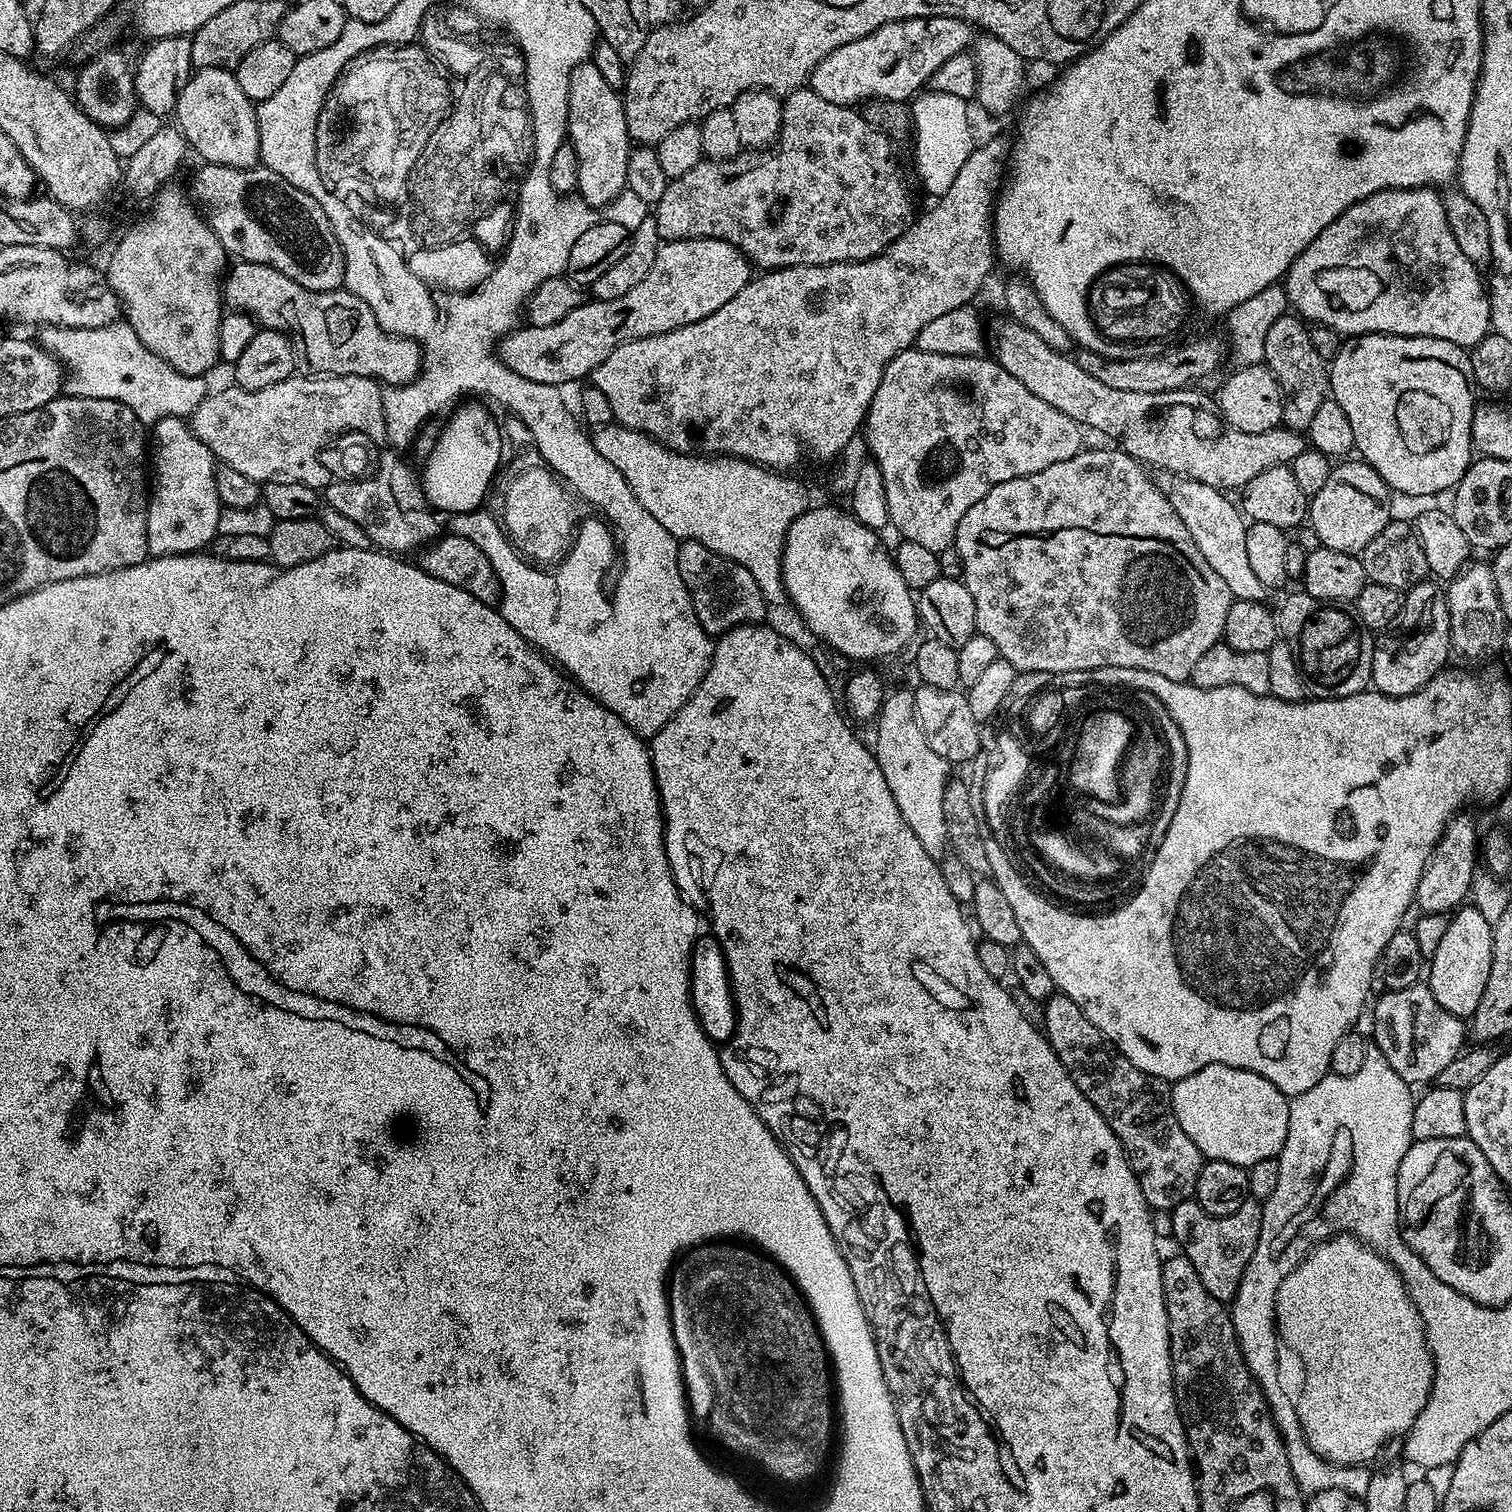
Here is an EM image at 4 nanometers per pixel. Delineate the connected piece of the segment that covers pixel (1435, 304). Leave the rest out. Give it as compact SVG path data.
M1435 187L1431 188L1391 188L1382 190L1378 194L1370 194L1354 206L1350 206L1298 258L1288 267L1288 271L1282 280L1282 287L1285 295L1288 296L1288 303L1293 313L1299 314L1305 321L1322 328L1333 328L1339 332L1341 337L1351 338L1353 336L1369 336L1371 332L1377 332L1383 336L1425 336L1426 338L1438 338L1446 342L1454 342L1459 348L1471 350L1476 347L1482 338L1489 335L1492 326L1492 301L1486 291L1486 284L1480 281L1481 269L1462 254L1458 247L1458 238L1450 230L1448 215L1444 209L1444 196Z

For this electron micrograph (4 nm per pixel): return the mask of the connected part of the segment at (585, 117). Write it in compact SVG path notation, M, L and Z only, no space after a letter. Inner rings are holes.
M591 59L574 66L574 74L570 74L566 136L578 158L578 196L588 203L585 205L589 209L603 209L616 200L620 192L625 191L630 137L621 93L612 88L606 78L602 78L598 66L594 66Z

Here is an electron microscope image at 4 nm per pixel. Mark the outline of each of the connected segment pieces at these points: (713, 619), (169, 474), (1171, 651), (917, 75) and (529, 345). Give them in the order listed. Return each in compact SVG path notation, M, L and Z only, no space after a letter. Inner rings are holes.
M681 540L679 545L678 574L682 574L682 582L686 582L692 596L694 614L702 630L706 630L713 638L719 638L732 628L743 624L759 624L765 619L764 595L762 590L758 590L758 582L754 582L754 574L750 574L746 566L738 566L733 560L722 559L702 546L702 542Z
M167 416L151 425L150 460L156 463L156 480L154 476L148 497L149 557L177 556L207 549L221 531L222 505L216 485L216 457L192 433L187 419Z
M1108 447L1112 448L1092 448L1089 452L1088 449L1082 450L1074 458L1066 458L1066 462L1054 462L1054 466L1046 466L1046 470L1038 470L1038 474L1026 474L1018 478L1010 478L1010 482L998 482L998 486L990 489L986 494L986 498L974 502L974 506L970 506L970 510L966 510L966 514L962 514L962 522L958 522L954 546L962 558L964 585L966 590L970 590L970 598L974 598L976 631L979 635L990 638L990 642L994 642L996 647L997 657L1010 662L1010 666L1014 666L1017 672L1042 670L1049 674L1055 674L1066 670L1094 670L1106 666L1126 666L1130 670L1151 670L1153 674L1162 674L1162 678L1191 681L1192 671L1198 663L1198 658L1202 658L1202 654L1206 654L1206 650L1210 650L1210 646L1221 643L1224 627L1226 626L1226 614L1230 614L1230 606L1234 599L1230 594L1230 586L1226 586L1226 582L1222 582L1222 578L1218 578L1218 573L1210 566L1210 562L1206 562L1206 558L1202 558L1202 550L1198 550L1198 546L1194 546L1194 538L1190 538L1190 530L1186 530L1182 518L1178 518L1178 514L1174 514L1174 506L1170 506L1166 494L1162 494L1159 483L1153 477L1152 480L1148 477L1149 469L1119 447Z
M945 16L890 22L866 34L866 38L858 38L826 54L812 72L810 86L826 102L845 106L878 98L908 102L927 85L934 70L946 58L954 58L954 54L965 51L973 43L972 32L973 25L968 21Z
M669 240L661 243L658 254L654 258L654 266L650 266L646 278L638 282L622 298L609 300L589 299L581 302L577 308L570 310L562 322L554 322L550 326L534 328L520 326L503 337L498 344L498 355L510 371L526 378L530 382L565 386L571 380L591 377L593 370L618 346L626 342L634 342L638 338L650 338L654 334L669 332L682 326L690 326L718 310L718 306L726 306L742 286L752 279L753 265L748 257L743 256L734 245L725 240Z

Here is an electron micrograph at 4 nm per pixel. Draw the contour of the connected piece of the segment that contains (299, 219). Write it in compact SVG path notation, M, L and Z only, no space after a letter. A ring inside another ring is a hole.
M201 163L199 167L192 176L192 184L196 187L194 196L204 219L214 230L218 242L222 242L229 257L245 264L270 266L278 270L278 274L294 278L298 286L311 292L334 292L343 285L344 251L319 200L298 190L298 186L290 186L290 182L282 178L282 174L274 174L274 170L266 166L231 168Z

